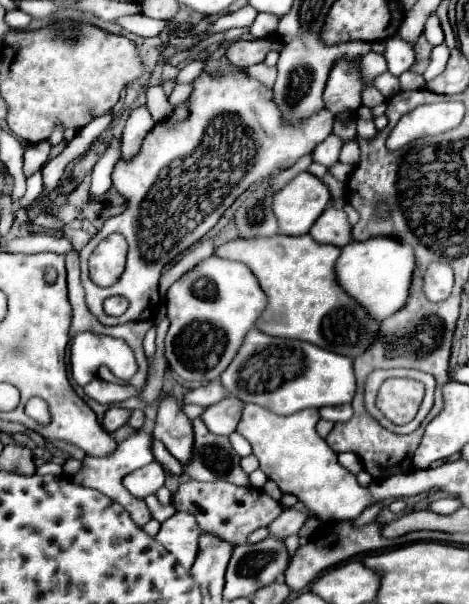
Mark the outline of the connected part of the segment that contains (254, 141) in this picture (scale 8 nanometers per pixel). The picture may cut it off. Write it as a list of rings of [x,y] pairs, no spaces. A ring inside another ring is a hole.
[[[202,72],[194,80],[194,92],[190,96],[190,118],[176,124],[174,128],[166,126],[166,122],[156,124],[148,136],[144,138],[140,154],[130,162],[118,162],[112,172],[114,188],[126,198],[126,210],[114,218],[110,218],[102,230],[86,244],[86,248],[80,252],[80,268],[82,268],[82,284],[86,290],[86,304],[90,312],[108,326],[126,324],[130,320],[152,320],[160,310],[160,294],[158,294],[158,280],[164,270],[176,256],[180,256],[184,250],[188,250],[194,242],[198,242],[208,230],[216,226],[224,210],[256,180],[262,180],[276,170],[290,168],[300,156],[314,152],[314,148],[328,138],[332,132],[334,114],[328,110],[322,110],[314,114],[312,118],[304,120],[302,124],[288,124],[282,120],[282,114],[278,106],[272,100],[272,90],[264,88],[258,80],[252,80],[246,76],[246,72],[220,72],[216,76]],[[112,232],[118,232],[128,242],[128,264],[122,274],[122,278],[110,286],[110,288],[98,288],[88,278],[88,258],[94,250],[94,246],[104,240],[104,236],[110,236]],[[110,296],[124,296],[130,302],[130,308],[124,316],[108,316],[102,308],[104,300]]]

